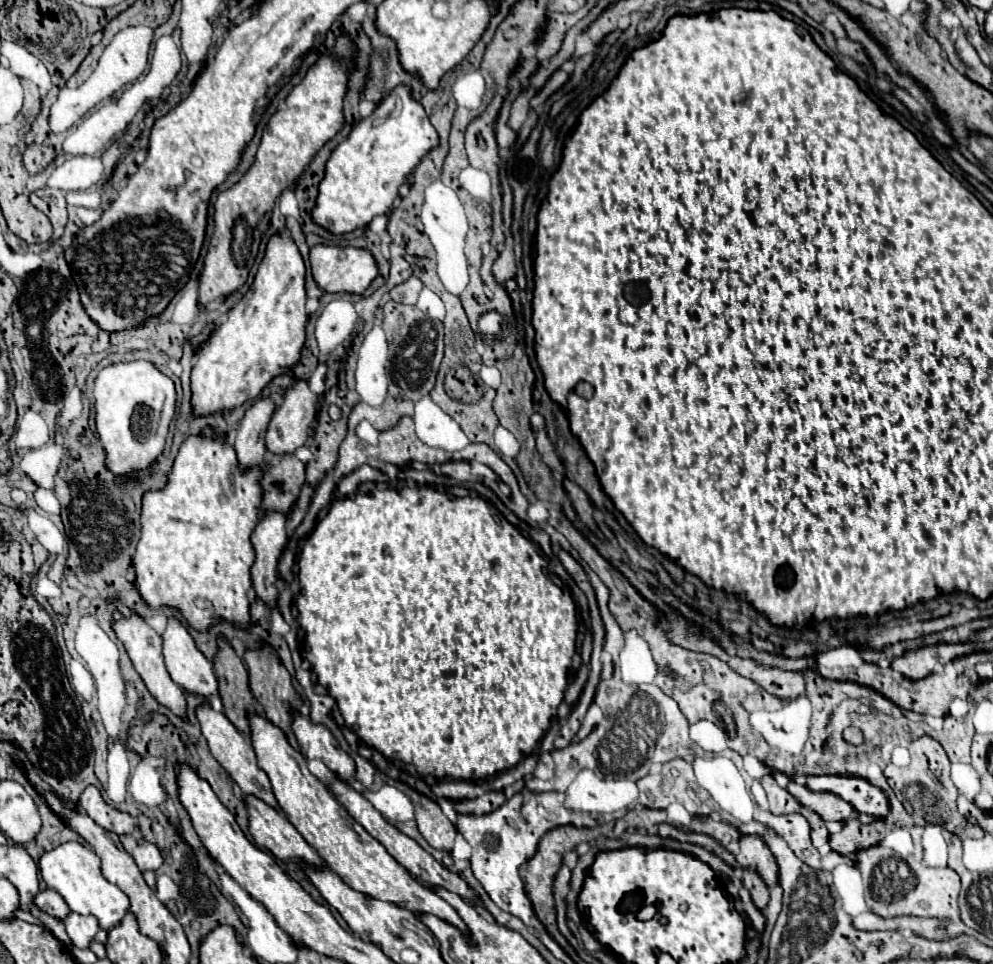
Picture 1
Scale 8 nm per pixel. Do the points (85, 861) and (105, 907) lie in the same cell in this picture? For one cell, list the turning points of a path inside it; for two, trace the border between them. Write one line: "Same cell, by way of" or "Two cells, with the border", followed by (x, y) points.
Same cell, by way of (98, 884)

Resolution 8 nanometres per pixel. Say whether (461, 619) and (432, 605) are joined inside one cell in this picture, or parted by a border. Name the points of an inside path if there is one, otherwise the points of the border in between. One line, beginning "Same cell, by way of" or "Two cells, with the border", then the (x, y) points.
Same cell, by way of (447, 617)

